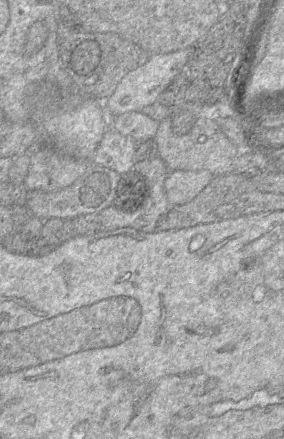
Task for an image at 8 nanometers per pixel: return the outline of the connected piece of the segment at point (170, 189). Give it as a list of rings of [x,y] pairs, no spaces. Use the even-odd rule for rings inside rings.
[[[208,170],[170,171],[164,182],[168,202],[175,207],[192,201],[213,178]]]

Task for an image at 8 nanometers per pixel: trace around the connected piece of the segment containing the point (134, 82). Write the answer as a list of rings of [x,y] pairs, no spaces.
[[[181,49],[174,52],[150,55],[146,63],[132,70],[118,84],[114,93],[104,101],[109,116],[119,116],[129,112],[140,112],[143,108],[158,101],[159,96],[176,75],[185,70],[192,49]]]

